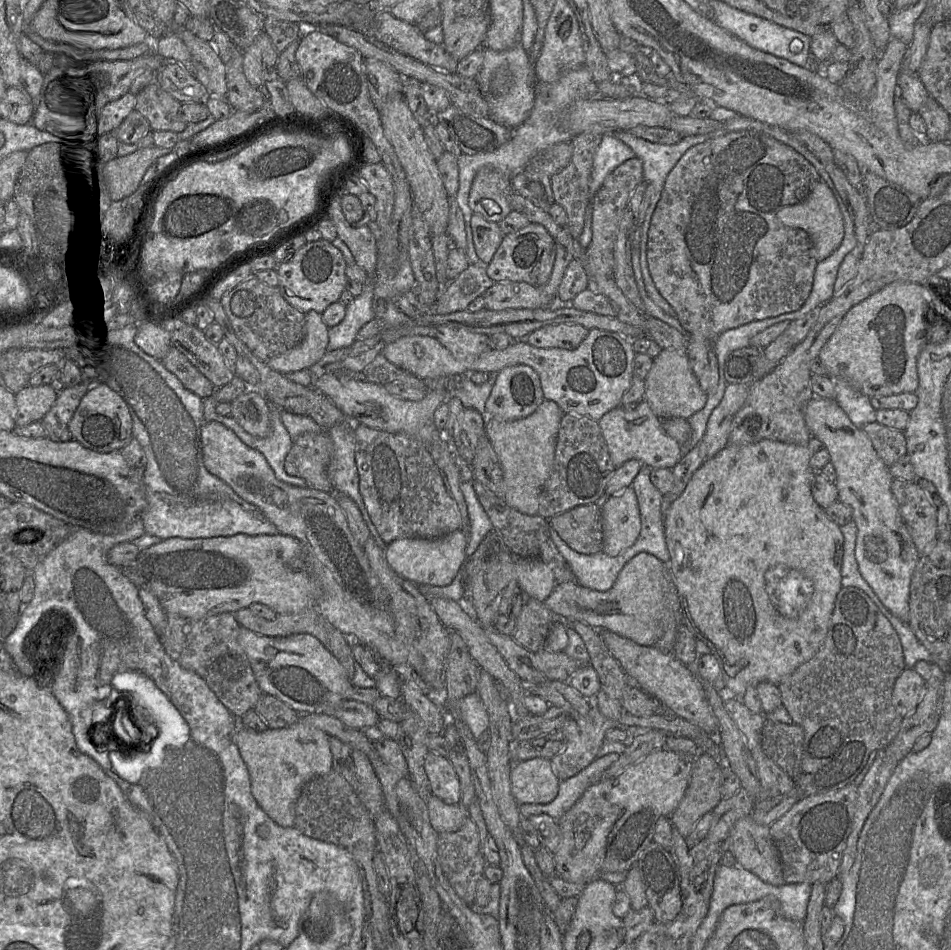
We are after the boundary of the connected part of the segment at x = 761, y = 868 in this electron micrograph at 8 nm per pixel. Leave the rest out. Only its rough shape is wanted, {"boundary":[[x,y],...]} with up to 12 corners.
{"boundary":[[740,818],[725,841],[736,864],[784,885],[768,826]]}

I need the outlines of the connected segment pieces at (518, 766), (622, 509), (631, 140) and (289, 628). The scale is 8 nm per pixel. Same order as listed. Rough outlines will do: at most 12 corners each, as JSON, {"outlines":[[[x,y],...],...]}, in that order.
{"outlines":[[[550,760],[517,762],[519,805],[548,804],[559,785]],[[632,487],[601,507],[603,553],[632,547],[641,518]],[[606,132],[634,152],[654,195],[651,223],[665,181],[683,154],[714,134],[684,136],[673,145],[628,132]],[[317,604],[273,620],[250,607],[234,613],[257,634],[310,634],[339,661],[348,678],[355,672],[353,642],[335,628]]]}

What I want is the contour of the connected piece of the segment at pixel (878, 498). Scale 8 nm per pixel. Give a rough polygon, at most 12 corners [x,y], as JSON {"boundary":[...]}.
{"boundary":[[833,398],[805,424],[857,526],[859,572],[909,625],[920,559],[889,468]]}

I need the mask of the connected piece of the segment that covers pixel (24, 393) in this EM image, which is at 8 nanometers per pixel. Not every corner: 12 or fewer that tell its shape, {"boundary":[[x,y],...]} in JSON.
{"boundary":[[49,384],[15,393],[15,424],[41,421],[58,392]]}

